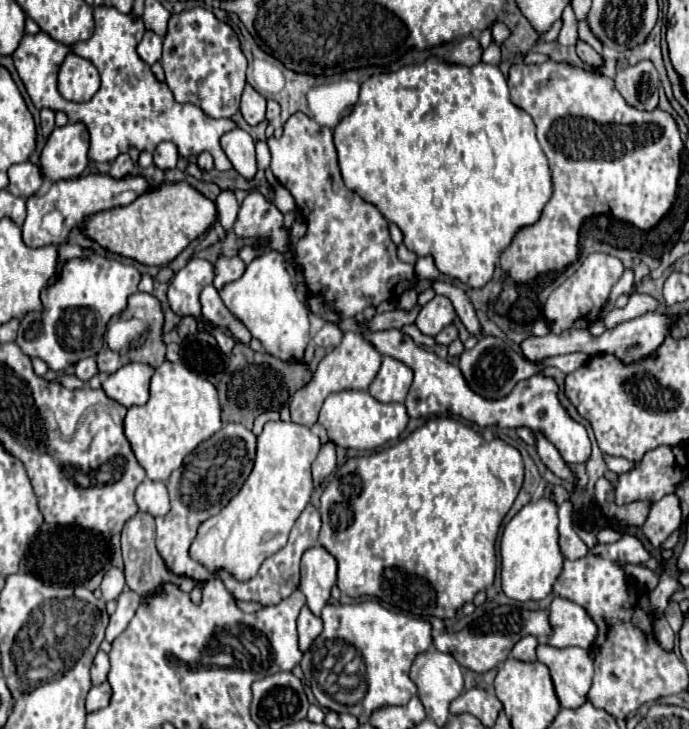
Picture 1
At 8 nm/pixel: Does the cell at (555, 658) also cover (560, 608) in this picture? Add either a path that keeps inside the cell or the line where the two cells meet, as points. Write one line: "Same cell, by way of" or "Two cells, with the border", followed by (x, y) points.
Two cells, with the border (547, 642), (549, 645), (552, 645), (553, 647), (565, 648), (573, 646), (591, 651)

